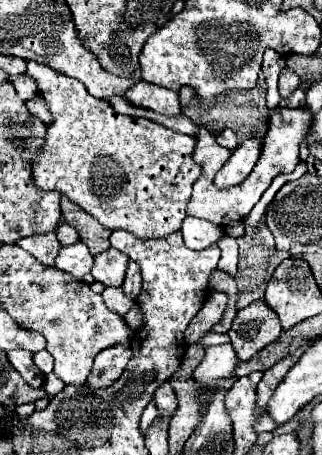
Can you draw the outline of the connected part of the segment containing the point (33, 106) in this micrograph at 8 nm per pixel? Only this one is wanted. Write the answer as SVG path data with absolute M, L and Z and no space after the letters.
M34 95L30 101L28 101L28 109L32 111L32 115L36 115L38 119L42 119L46 125L50 125L54 121L50 109L48 109L48 101L44 101L44 97L40 95Z

